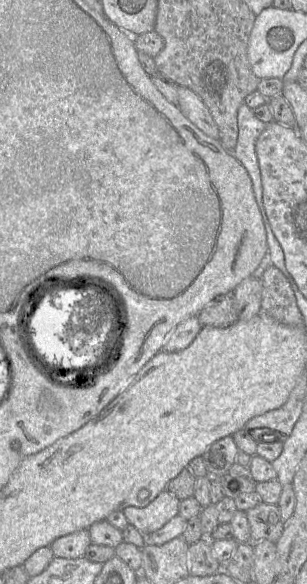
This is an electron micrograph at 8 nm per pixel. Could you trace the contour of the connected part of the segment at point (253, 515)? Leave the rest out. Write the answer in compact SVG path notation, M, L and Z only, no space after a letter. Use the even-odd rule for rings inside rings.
M260 502L245 511L250 526L251 542L269 540L276 543L283 533L284 522L278 505Z

